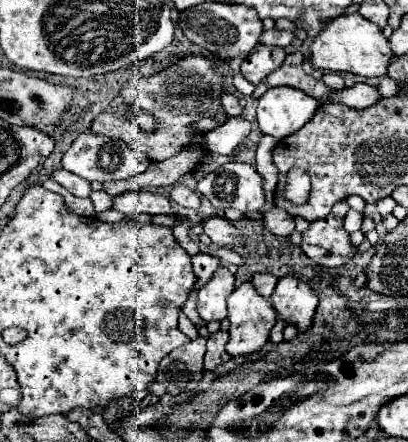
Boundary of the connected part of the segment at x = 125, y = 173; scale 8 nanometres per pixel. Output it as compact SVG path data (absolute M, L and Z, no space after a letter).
M88 131L78 133L78 137L72 141L70 149L62 155L62 167L70 173L76 173L88 181L116 181L116 179L130 179L134 175L140 175L150 165L150 159L146 159L142 153L134 151L128 143L120 139L110 139L106 135L98 135Z

